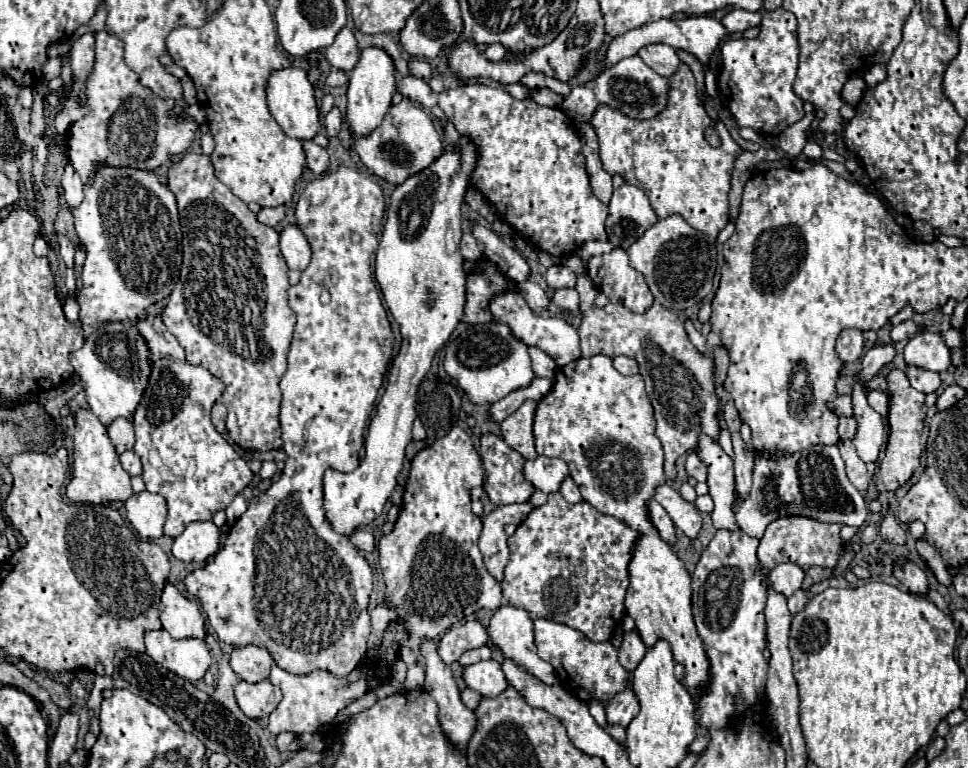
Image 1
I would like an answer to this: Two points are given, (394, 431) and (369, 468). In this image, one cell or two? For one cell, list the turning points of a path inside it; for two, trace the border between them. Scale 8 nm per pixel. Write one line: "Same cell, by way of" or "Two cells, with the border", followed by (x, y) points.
Same cell, by way of (375, 447)

